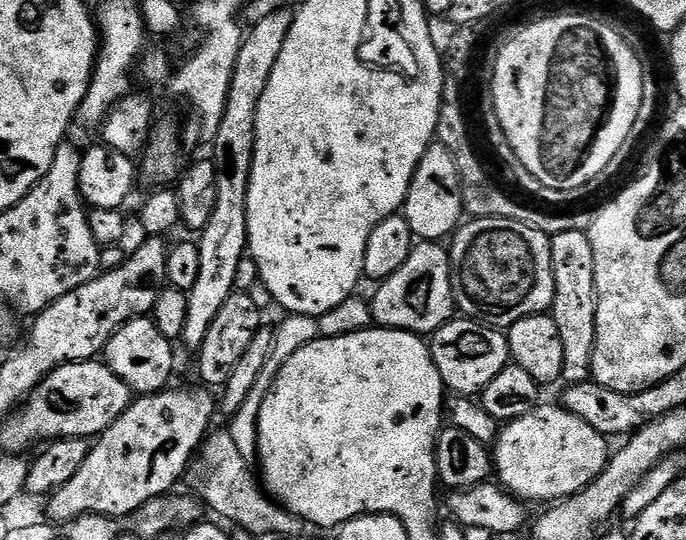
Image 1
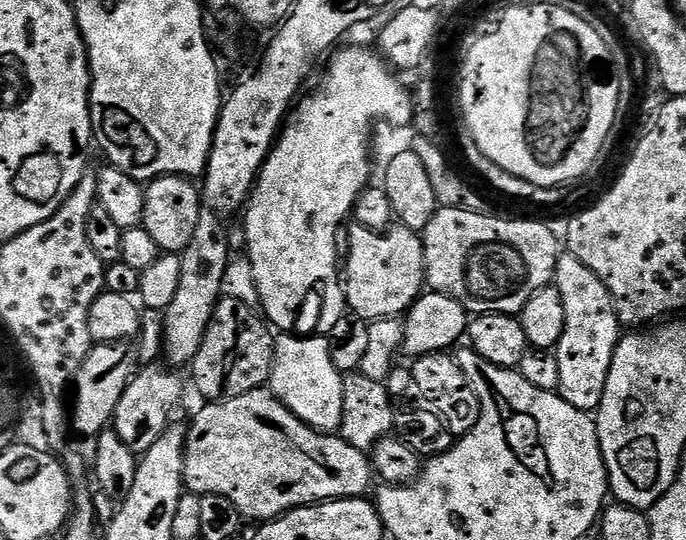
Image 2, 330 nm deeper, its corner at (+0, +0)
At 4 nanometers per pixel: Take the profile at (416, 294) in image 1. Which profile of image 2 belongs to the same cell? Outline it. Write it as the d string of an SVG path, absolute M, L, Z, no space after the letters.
M358 223L348 232L348 265L343 265L342 291L349 313L366 321L400 318L426 288L424 241L421 233L403 226L371 232Z

